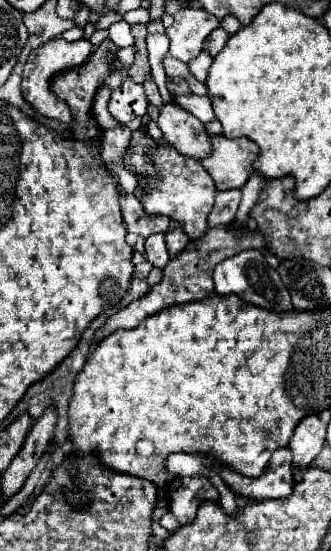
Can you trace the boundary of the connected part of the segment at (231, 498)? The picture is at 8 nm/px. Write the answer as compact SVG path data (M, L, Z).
M218 481L218 483L214 483L214 485L218 487L218 493L220 493L220 505L224 505L228 513L234 513L236 509L232 509L232 507L238 507L236 495L224 485L224 481Z

